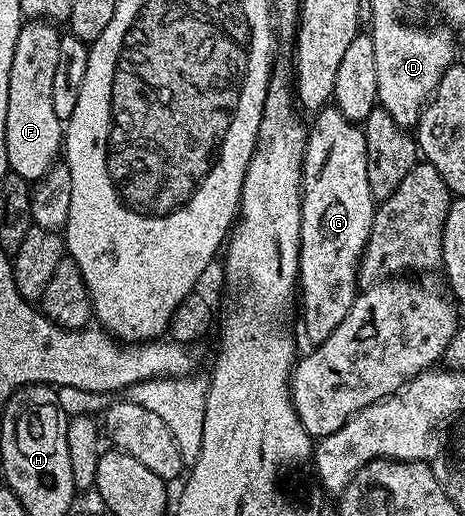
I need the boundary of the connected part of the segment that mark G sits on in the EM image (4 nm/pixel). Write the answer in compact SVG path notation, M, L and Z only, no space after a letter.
M325 107L315 114L312 126L307 126L306 147L304 148L304 181L300 185L300 198L302 199L302 211L300 212L300 275L298 278L298 299L304 303L304 333L312 340L312 343L324 341L346 319L350 307L354 303L358 292L357 273L360 267L360 260L364 257L364 249L368 245L368 236L371 233L371 223L374 212L374 202L370 195L370 179L366 179L366 139L363 128L359 124L346 119L342 111L335 107Z

